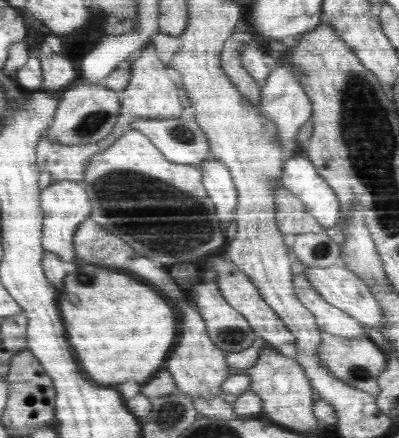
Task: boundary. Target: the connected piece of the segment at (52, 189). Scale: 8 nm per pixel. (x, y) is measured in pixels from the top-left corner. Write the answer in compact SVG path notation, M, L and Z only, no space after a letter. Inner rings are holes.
M41 170L40 188L43 190L41 197L42 206L45 210L45 251L58 255L71 267L78 265L77 232L82 224L93 216L93 201L84 183L64 181L54 184L53 174Z

